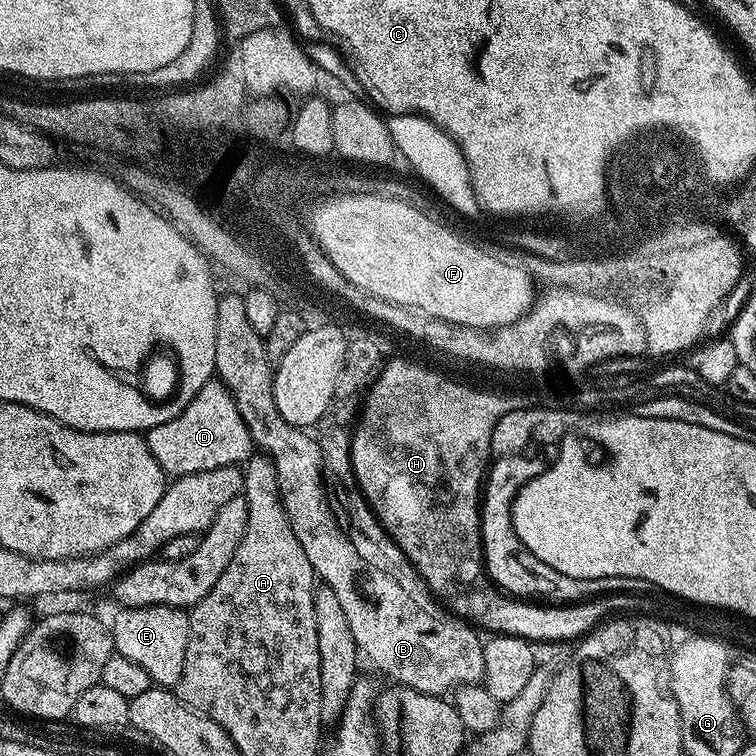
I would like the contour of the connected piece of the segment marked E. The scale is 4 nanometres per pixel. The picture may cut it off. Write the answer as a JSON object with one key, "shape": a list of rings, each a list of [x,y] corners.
{"shape":[[[165,604],[121,607],[119,611],[110,620],[115,655],[130,658],[130,662],[138,662],[138,666],[150,674],[153,685],[175,689],[178,678],[182,678],[182,662],[186,662],[186,642],[190,642],[189,613],[183,608]]]}

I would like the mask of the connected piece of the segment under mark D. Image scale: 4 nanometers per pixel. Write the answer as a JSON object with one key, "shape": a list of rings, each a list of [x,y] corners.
{"shape":[[[213,378],[190,398],[190,402],[170,422],[162,422],[162,426],[148,429],[146,439],[150,446],[150,454],[162,466],[162,470],[172,478],[218,470],[231,464],[240,466],[253,455],[252,435],[242,422],[242,414],[238,414],[236,400],[230,390],[219,378]]]}

